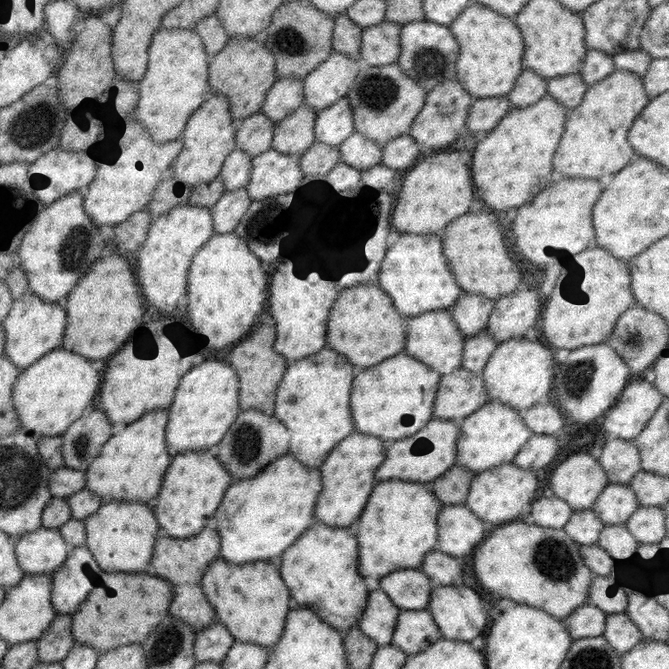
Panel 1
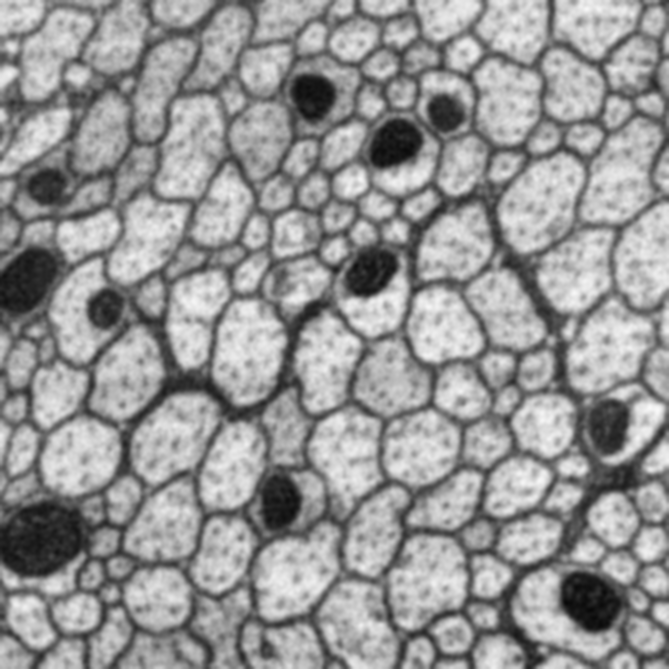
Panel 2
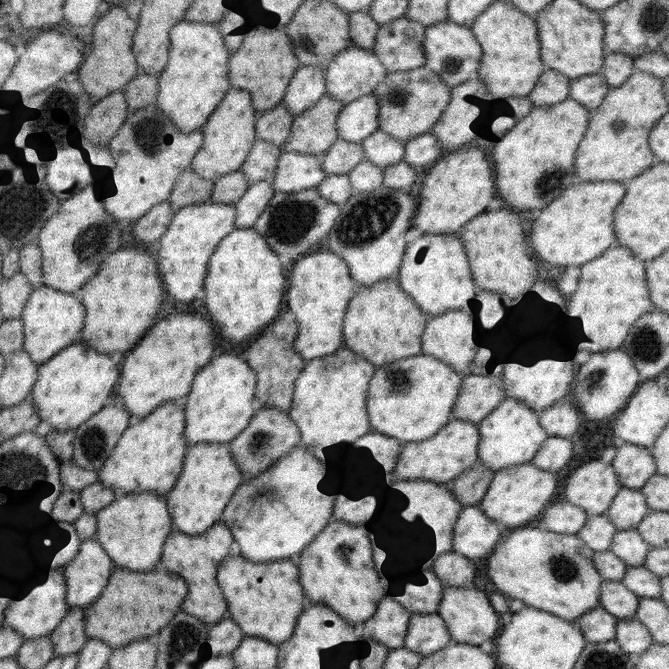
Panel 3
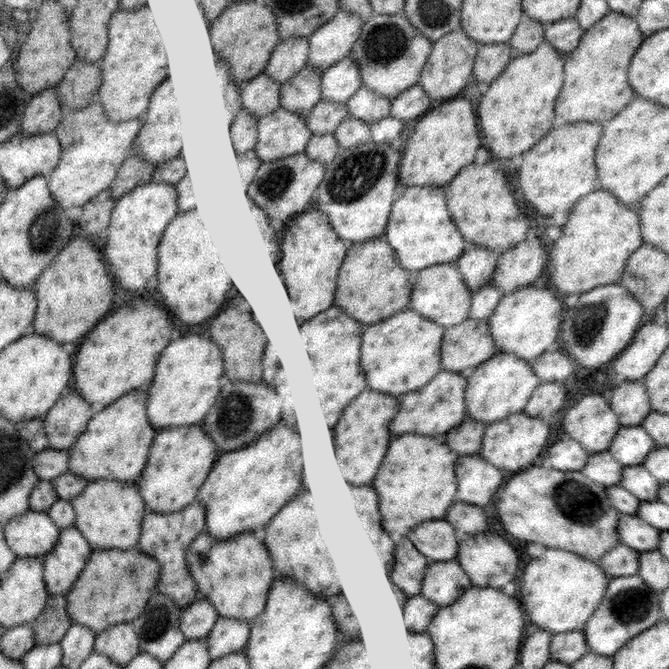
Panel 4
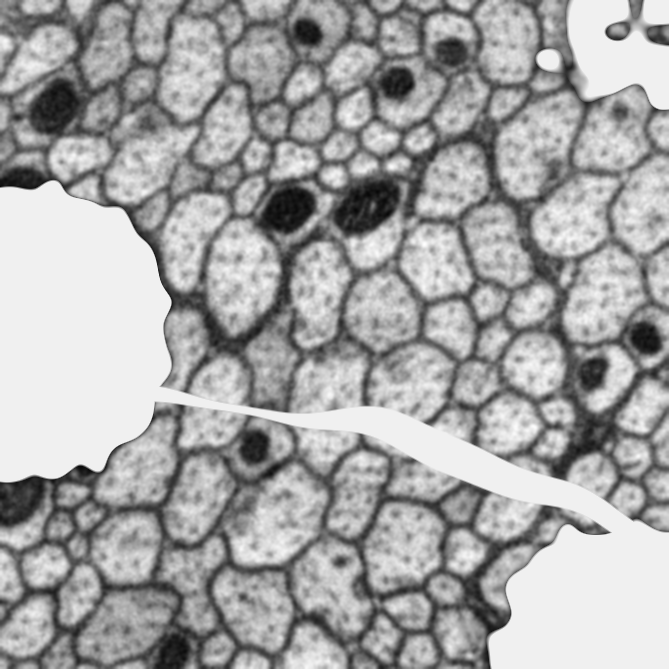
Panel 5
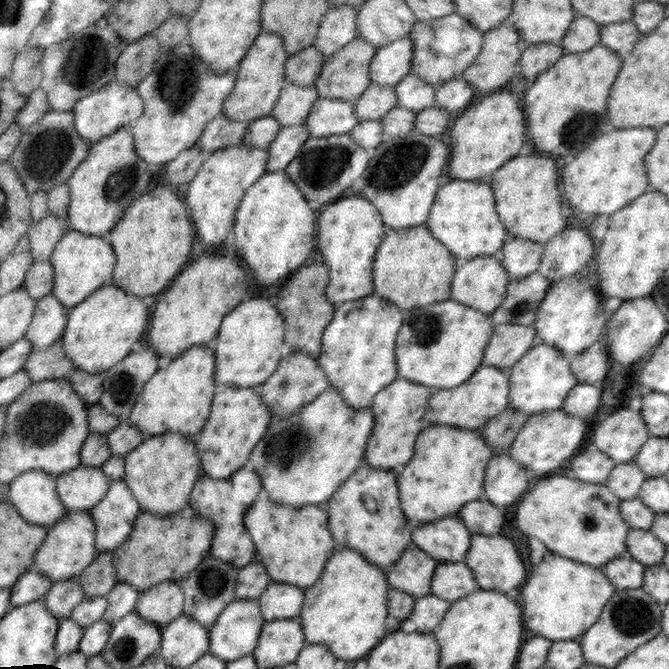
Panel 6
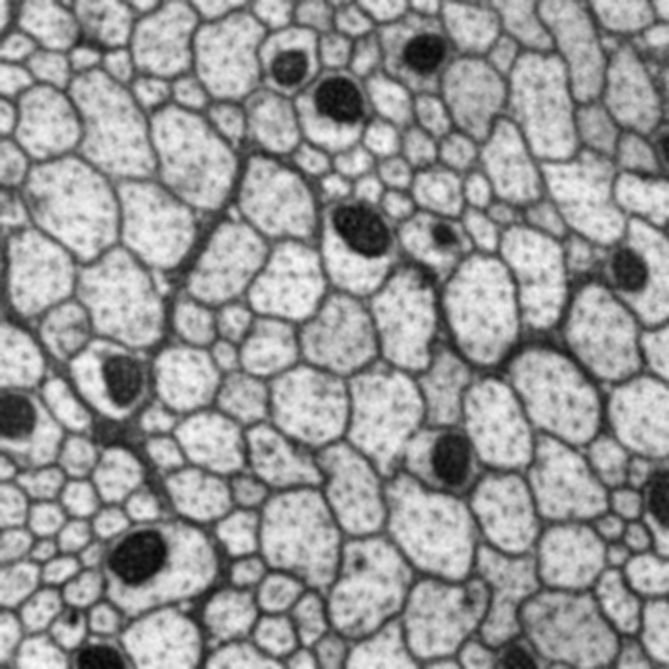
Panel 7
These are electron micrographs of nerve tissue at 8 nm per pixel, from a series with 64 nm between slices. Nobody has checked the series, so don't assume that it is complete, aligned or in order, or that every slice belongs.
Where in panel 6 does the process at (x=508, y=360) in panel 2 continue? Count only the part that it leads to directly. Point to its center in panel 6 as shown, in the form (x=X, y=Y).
(x=519, y=258)

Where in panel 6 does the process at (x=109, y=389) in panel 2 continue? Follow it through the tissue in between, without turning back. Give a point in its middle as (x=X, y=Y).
(x=151, y=242)

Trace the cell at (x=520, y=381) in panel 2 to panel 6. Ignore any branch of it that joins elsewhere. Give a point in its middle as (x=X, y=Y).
(x=571, y=249)

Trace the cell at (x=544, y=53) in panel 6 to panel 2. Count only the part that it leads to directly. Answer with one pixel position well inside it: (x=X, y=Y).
(x=504, y=164)

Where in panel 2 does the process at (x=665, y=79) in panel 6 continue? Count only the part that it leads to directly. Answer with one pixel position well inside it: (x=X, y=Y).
(x=619, y=185)

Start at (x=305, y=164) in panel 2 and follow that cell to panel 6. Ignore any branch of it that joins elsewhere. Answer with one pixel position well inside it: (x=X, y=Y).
(x=338, y=26)

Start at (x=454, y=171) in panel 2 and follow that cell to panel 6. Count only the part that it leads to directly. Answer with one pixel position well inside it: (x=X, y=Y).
(x=501, y=48)

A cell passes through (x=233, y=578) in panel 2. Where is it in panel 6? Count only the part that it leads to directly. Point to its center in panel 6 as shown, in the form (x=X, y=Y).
(x=237, y=420)

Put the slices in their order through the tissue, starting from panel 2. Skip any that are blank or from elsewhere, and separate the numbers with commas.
2, 7, 4, 1, 5, 3, 6

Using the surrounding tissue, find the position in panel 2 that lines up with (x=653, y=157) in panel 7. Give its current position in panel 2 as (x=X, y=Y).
(x=85, y=192)

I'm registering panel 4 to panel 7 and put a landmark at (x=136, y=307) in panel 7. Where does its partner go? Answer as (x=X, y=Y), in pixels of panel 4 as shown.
(x=574, y=255)

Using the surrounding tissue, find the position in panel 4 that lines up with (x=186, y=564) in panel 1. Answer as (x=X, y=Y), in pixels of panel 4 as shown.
(x=175, y=536)

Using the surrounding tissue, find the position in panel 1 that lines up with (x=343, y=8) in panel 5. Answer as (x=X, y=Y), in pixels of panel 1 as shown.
(x=328, y=15)

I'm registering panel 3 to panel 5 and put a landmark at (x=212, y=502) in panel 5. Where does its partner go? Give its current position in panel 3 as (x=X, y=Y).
(x=213, y=498)

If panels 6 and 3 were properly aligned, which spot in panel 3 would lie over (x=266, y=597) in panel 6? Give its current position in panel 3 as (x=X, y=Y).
(x=243, y=649)

